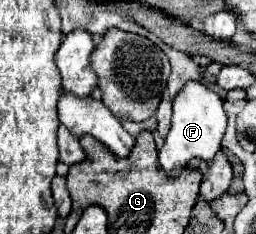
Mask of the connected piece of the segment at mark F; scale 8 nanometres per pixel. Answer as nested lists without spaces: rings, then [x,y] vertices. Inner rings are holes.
[[[188,81],[182,91],[174,97],[174,115],[172,127],[166,135],[166,141],[160,149],[160,165],[170,177],[178,177],[182,169],[188,167],[188,161],[202,159],[212,161],[214,155],[222,149],[222,137],[226,133],[228,117],[222,107],[222,99],[208,87],[198,81]]]

